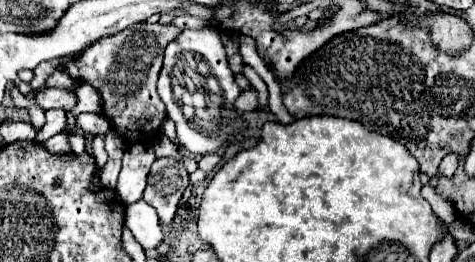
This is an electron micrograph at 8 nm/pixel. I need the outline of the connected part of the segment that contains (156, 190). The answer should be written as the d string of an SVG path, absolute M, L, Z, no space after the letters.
M157 158L151 166L147 188L143 194L143 200L151 204L163 226L173 222L173 216L177 212L177 204L189 184L189 174L185 170L163 170L163 158Z

